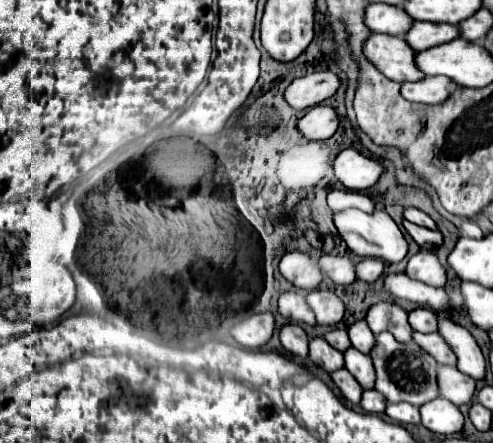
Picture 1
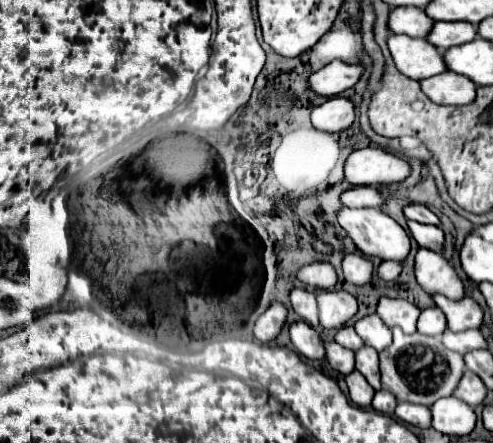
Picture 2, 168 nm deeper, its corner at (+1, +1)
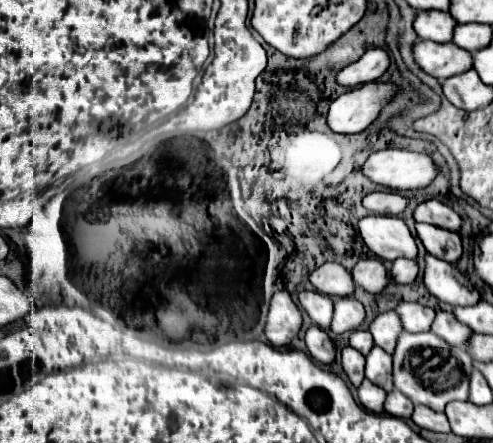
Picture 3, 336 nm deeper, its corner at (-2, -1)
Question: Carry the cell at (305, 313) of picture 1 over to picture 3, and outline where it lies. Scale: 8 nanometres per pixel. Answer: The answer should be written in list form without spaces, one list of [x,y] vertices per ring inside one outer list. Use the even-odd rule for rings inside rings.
[[[304,290],[298,294],[298,300],[300,300],[300,306],[312,318],[312,322],[318,324],[322,330],[328,330],[332,322],[332,298],[316,290]]]

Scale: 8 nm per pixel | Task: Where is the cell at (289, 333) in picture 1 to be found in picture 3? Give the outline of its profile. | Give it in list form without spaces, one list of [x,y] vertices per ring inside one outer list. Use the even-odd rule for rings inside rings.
[[[318,326],[308,328],[308,332],[306,332],[306,346],[308,346],[308,352],[312,354],[312,358],[318,360],[320,364],[332,364],[334,358],[336,358],[334,342]]]

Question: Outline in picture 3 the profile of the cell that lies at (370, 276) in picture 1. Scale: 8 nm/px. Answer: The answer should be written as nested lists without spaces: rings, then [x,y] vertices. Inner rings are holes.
[[[398,258],[392,264],[392,280],[398,284],[412,284],[418,276],[418,264],[416,260],[406,260],[406,258]]]

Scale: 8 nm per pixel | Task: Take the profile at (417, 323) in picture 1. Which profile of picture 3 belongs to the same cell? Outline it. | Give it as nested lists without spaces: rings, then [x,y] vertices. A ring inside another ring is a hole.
[[[438,312],[436,320],[432,324],[432,332],[450,342],[450,346],[460,346],[466,348],[472,330],[464,324],[460,324],[452,312]]]

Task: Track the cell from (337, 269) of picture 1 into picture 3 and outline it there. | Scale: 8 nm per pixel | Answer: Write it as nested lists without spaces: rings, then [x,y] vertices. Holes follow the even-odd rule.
[[[362,258],[354,266],[352,276],[354,276],[356,286],[360,286],[372,294],[380,294],[392,282],[392,278],[380,258]]]

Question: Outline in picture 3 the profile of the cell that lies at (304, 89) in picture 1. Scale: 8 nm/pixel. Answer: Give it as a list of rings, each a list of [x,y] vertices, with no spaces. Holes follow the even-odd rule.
[[[370,48],[360,60],[342,68],[338,72],[338,82],[342,86],[358,86],[378,80],[390,66],[390,56],[382,48]]]

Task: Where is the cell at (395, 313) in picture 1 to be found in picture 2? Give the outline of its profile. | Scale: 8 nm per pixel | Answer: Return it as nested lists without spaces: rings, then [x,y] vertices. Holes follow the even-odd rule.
[[[381,298],[377,306],[377,316],[389,326],[399,326],[405,334],[415,332],[415,322],[419,318],[419,308],[407,300],[397,298]]]

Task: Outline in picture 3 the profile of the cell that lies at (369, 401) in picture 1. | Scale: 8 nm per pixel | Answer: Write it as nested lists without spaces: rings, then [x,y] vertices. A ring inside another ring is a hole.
[[[392,390],[386,398],[384,410],[392,416],[398,416],[398,418],[410,418],[410,414],[414,412],[414,404],[400,390]]]

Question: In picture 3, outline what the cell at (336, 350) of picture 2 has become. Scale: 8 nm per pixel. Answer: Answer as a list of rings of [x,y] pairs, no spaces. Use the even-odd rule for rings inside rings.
[[[346,346],[342,350],[342,366],[344,366],[344,372],[348,374],[350,382],[358,388],[364,380],[364,356],[358,350]]]

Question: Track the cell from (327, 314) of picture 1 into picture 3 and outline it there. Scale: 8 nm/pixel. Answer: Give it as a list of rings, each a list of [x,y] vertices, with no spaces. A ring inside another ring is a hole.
[[[336,296],[334,298],[334,318],[330,330],[336,334],[344,334],[356,330],[366,318],[364,306],[352,296]]]

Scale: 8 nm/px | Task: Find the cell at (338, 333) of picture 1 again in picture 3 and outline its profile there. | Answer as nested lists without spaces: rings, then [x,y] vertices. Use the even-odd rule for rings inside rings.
[[[354,330],[350,334],[350,346],[360,350],[366,356],[374,346],[374,338],[372,338],[372,334],[368,330]]]

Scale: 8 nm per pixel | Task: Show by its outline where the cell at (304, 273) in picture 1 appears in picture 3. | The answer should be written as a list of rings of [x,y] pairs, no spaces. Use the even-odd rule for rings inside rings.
[[[326,262],[310,274],[312,286],[328,296],[350,296],[354,292],[352,274],[338,262]]]

